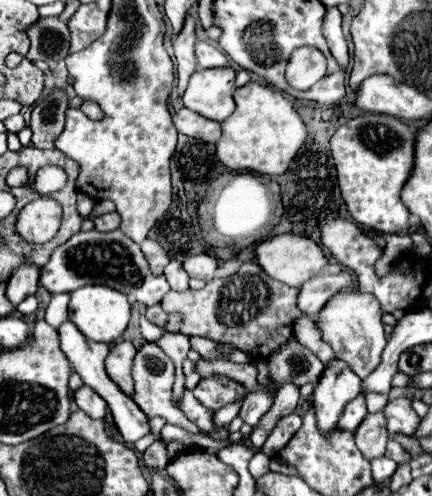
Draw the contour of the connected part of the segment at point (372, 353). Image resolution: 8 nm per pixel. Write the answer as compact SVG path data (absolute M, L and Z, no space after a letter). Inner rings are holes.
M351 291L351 293L335 295L317 317L317 325L323 333L323 341L329 343L331 349L335 351L335 357L343 359L353 369L353 373L359 375L361 379L373 373L373 369L381 363L381 353L387 345L381 315L383 311L375 297L363 295L359 291Z

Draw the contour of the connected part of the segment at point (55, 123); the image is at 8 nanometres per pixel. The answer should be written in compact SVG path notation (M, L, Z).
M55 89L43 101L39 101L31 111L31 131L33 145L39 149L55 149L55 139L63 129L63 113L67 109L67 99L63 91Z

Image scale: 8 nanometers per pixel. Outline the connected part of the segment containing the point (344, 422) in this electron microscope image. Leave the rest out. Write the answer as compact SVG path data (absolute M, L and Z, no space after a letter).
M359 393L359 397L355 397L353 401L349 401L349 405L345 405L343 413L341 413L341 429L347 429L347 431L355 431L357 425L365 419L367 415L367 407L365 407L365 395Z

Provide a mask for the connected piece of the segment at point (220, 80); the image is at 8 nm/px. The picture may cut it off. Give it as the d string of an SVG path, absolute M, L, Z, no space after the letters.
M231 67L219 69L197 69L183 95L187 109L199 113L201 117L213 121L225 121L233 109L235 91L235 71Z

